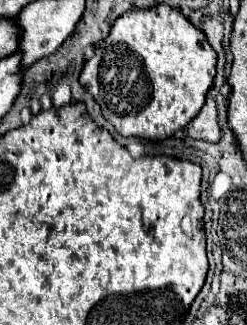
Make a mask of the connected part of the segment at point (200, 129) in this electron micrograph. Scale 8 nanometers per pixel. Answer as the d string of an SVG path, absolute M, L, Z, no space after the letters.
M206 97L204 107L200 109L200 113L188 123L186 127L188 135L192 139L202 139L202 141L210 141L216 143L222 137L220 125L218 125L218 111L216 111L216 101L214 97Z

